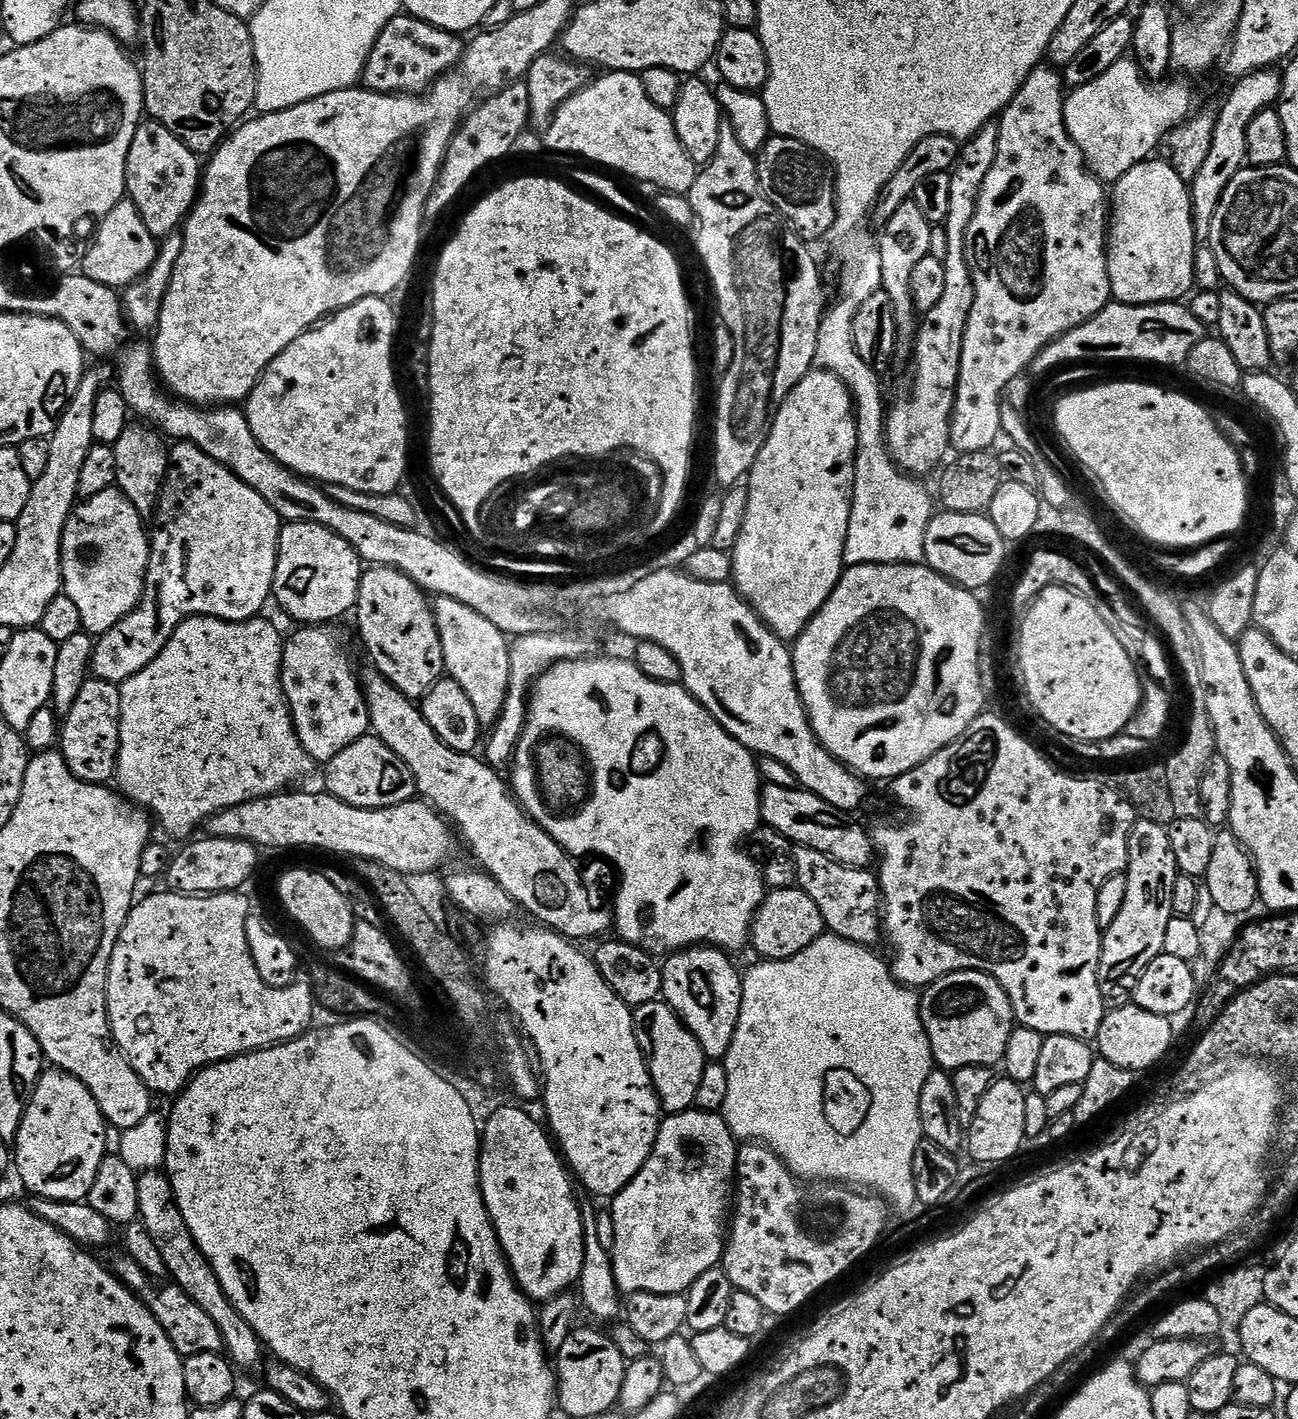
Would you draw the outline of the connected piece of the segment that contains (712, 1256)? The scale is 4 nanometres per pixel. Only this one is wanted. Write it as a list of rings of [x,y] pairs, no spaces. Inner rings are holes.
[[[689,1110],[674,1112],[661,1119],[652,1157],[610,1205],[614,1218],[614,1246],[610,1251],[614,1278],[618,1278],[621,1293],[684,1294],[694,1281],[706,1274],[706,1270],[721,1263],[726,1247],[726,1229],[730,1224],[737,1159],[738,1141],[723,1115]]]

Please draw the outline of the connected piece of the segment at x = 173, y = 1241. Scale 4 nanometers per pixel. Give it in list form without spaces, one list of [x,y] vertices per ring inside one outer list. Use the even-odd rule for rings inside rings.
[[[144,1171],[138,1176],[138,1202],[140,1215],[138,1220],[145,1224],[150,1237],[158,1246],[159,1253],[168,1267],[168,1275],[180,1289],[186,1293],[210,1318],[214,1318],[214,1326],[224,1339],[224,1352],[237,1369],[252,1368],[260,1360],[262,1345],[256,1336],[256,1331],[238,1314],[238,1310],[226,1298],[222,1290],[222,1282],[214,1274],[210,1262],[202,1254],[202,1250],[194,1242],[190,1234],[190,1226],[186,1226],[186,1218],[182,1218],[182,1210],[178,1210],[176,1195],[171,1182],[163,1171]]]

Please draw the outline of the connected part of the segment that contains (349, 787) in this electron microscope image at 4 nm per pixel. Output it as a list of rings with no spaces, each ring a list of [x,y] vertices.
[[[375,734],[364,736],[358,742],[346,746],[342,754],[335,756],[333,760],[327,761],[324,772],[324,784],[329,796],[336,796],[342,802],[346,802],[352,808],[389,808],[405,804],[417,795],[416,779],[414,774],[382,742]]]

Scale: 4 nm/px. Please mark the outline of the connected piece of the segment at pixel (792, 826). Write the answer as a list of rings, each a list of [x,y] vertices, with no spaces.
[[[764,784],[760,812],[763,823],[768,824],[771,831],[782,834],[801,848],[818,850],[848,868],[868,868],[872,856],[874,860],[874,845],[869,829],[855,824],[849,813],[830,806],[830,802],[818,798],[813,792]]]

